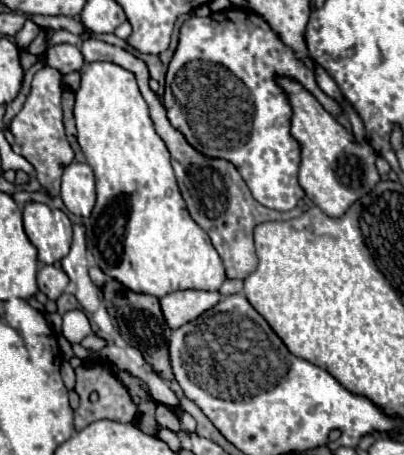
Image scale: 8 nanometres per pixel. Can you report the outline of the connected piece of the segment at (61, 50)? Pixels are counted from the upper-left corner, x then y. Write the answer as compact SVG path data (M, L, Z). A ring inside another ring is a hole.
M52 45L46 53L48 65L58 69L62 75L80 71L84 65L84 55L76 45Z

